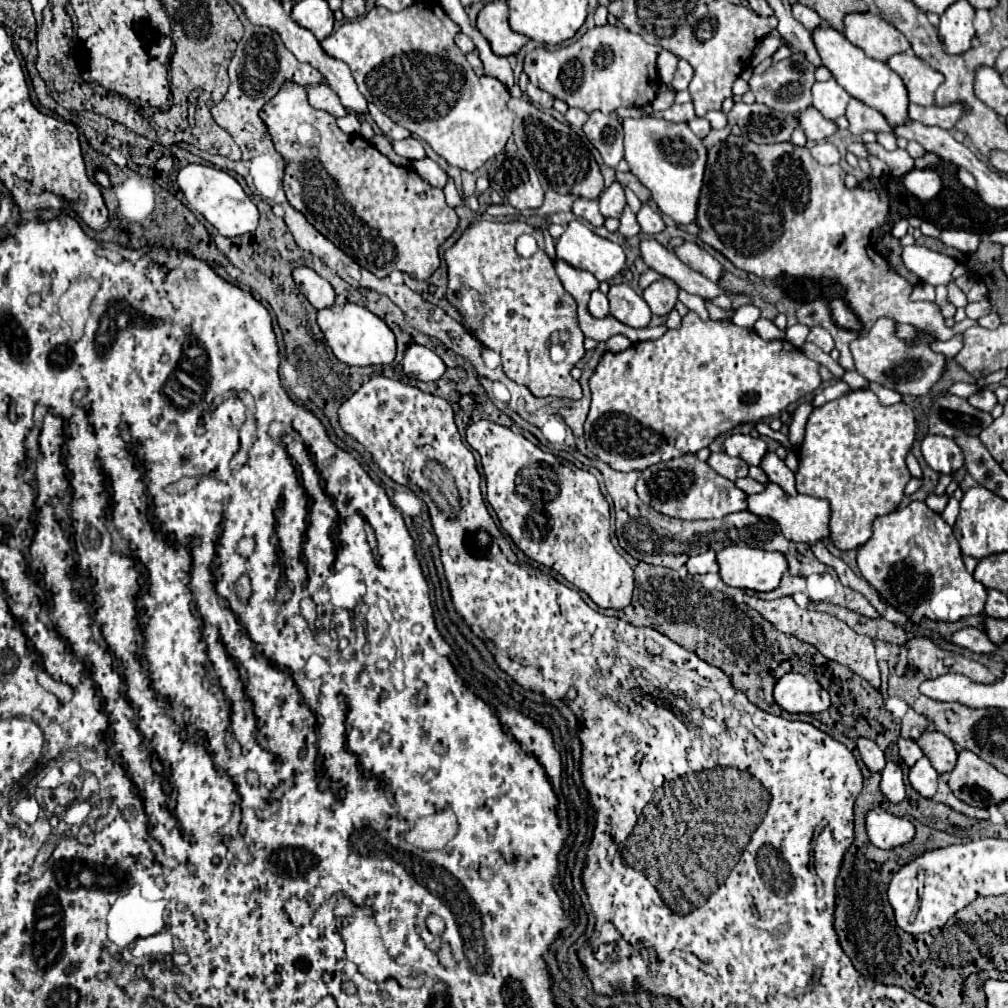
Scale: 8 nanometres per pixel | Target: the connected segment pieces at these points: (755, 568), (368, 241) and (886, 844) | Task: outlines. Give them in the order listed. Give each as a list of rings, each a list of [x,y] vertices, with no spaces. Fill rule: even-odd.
[[[726,546],[716,554],[720,578],[726,586],[770,592],[778,588],[782,574],[788,570],[786,558],[780,552],[766,552],[750,546]]]
[[[286,80],[278,94],[264,104],[260,118],[268,126],[276,150],[286,160],[284,192],[288,202],[300,210],[320,234],[378,278],[384,278],[394,270],[418,280],[432,276],[432,272],[440,266],[440,244],[458,226],[458,216],[454,208],[446,204],[440,188],[426,184],[412,168],[392,164],[360,134],[344,134],[336,126],[336,118],[308,104],[306,88],[296,82]]]
[[[870,810],[866,814],[866,832],[870,842],[878,848],[896,848],[914,838],[912,822],[886,810]]]

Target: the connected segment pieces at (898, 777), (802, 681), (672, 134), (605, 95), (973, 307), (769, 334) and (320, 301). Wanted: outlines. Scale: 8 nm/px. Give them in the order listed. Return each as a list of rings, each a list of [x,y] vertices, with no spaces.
[[[888,762],[882,770],[882,780],[880,780],[880,790],[882,794],[892,802],[898,804],[904,800],[904,780],[902,780],[902,770],[898,764]]]
[[[788,672],[774,686],[774,702],[792,714],[816,714],[830,708],[828,692],[802,674]]]
[[[656,116],[624,118],[624,160],[630,172],[652,192],[660,212],[668,214],[678,224],[696,220],[696,202],[702,186],[706,148],[700,138],[688,130],[688,124],[674,124]]]
[[[606,24],[606,26],[596,26],[596,28],[588,30],[582,38],[578,38],[576,42],[572,42],[568,46],[560,46],[554,50],[550,50],[546,46],[534,48],[524,58],[524,72],[528,74],[528,78],[534,86],[540,86],[540,90],[550,92],[558,100],[564,100],[568,106],[582,108],[584,112],[600,110],[604,114],[612,114],[620,106],[640,108],[656,98],[656,92],[660,86],[660,78],[656,72],[656,58],[658,58],[660,50],[662,50],[660,46],[644,42],[638,34],[634,34],[626,28],[616,28],[616,26]]]
[[[988,300],[974,302],[974,304],[968,304],[968,306],[966,306],[966,314],[968,314],[968,318],[972,318],[972,320],[978,320],[978,318],[986,316],[990,310],[992,310],[992,306],[990,306]]]
[[[758,318],[758,320],[756,320],[754,332],[756,332],[760,338],[764,338],[764,340],[782,340],[782,338],[784,338],[784,332],[778,330],[772,320],[766,320],[766,318]]]
[[[302,266],[302,268],[296,268],[292,272],[292,278],[294,282],[300,286],[300,292],[308,298],[308,302],[316,308],[316,310],[322,310],[322,308],[328,308],[328,306],[334,306],[334,290],[330,286],[328,280],[324,280],[322,276],[318,276],[314,270]]]

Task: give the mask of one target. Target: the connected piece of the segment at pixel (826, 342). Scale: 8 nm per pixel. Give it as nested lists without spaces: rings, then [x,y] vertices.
[[[820,326],[810,328],[808,342],[814,342],[814,344],[816,344],[816,346],[820,346],[826,354],[830,354],[830,350],[834,348],[834,340],[832,340],[832,336],[830,336],[824,328],[820,328]]]

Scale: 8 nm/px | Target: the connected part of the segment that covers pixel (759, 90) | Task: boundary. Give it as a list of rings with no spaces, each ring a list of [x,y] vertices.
[[[792,54],[786,60],[774,62],[766,72],[762,74],[754,74],[748,84],[750,90],[756,96],[756,102],[766,104],[772,110],[780,110],[786,114],[798,114],[800,110],[806,110],[812,104],[812,96],[810,96],[810,88],[814,84],[814,66],[804,58],[804,54]]]

